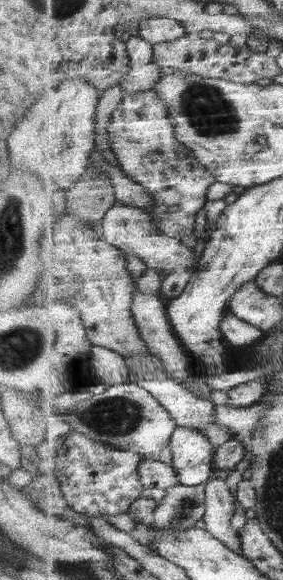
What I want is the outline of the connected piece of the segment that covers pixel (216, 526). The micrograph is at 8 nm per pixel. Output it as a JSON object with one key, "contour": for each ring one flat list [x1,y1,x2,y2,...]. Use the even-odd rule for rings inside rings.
{"contour":[[217,474,206,485,206,516,203,517,205,530,232,552,244,557,241,536,232,526,233,516,239,506,236,503,237,497,232,495,232,489,226,485,225,479]]}

